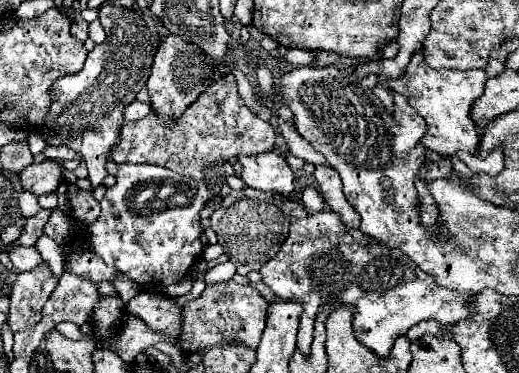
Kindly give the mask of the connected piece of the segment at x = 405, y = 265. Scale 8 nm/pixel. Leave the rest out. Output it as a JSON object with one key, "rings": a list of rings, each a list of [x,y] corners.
{"rings":[[[322,210],[318,214],[310,214],[306,218],[292,218],[290,220],[290,234],[282,242],[280,252],[268,260],[260,268],[262,280],[270,286],[270,290],[286,300],[294,298],[304,304],[302,320],[300,320],[300,332],[298,332],[298,348],[308,354],[310,352],[310,342],[312,342],[312,332],[314,332],[314,320],[320,310],[320,304],[330,304],[332,308],[338,304],[352,304],[356,306],[354,314],[354,336],[374,350],[378,356],[388,356],[394,340],[400,334],[406,334],[414,324],[420,320],[438,320],[442,324],[456,324],[458,320],[470,316],[474,312],[470,308],[470,294],[456,294],[452,290],[444,290],[432,282],[428,274],[424,274],[414,260],[404,256],[398,250],[384,248],[380,244],[374,244],[374,240],[366,238],[360,230],[346,228],[342,224],[340,216],[332,210]]]}

